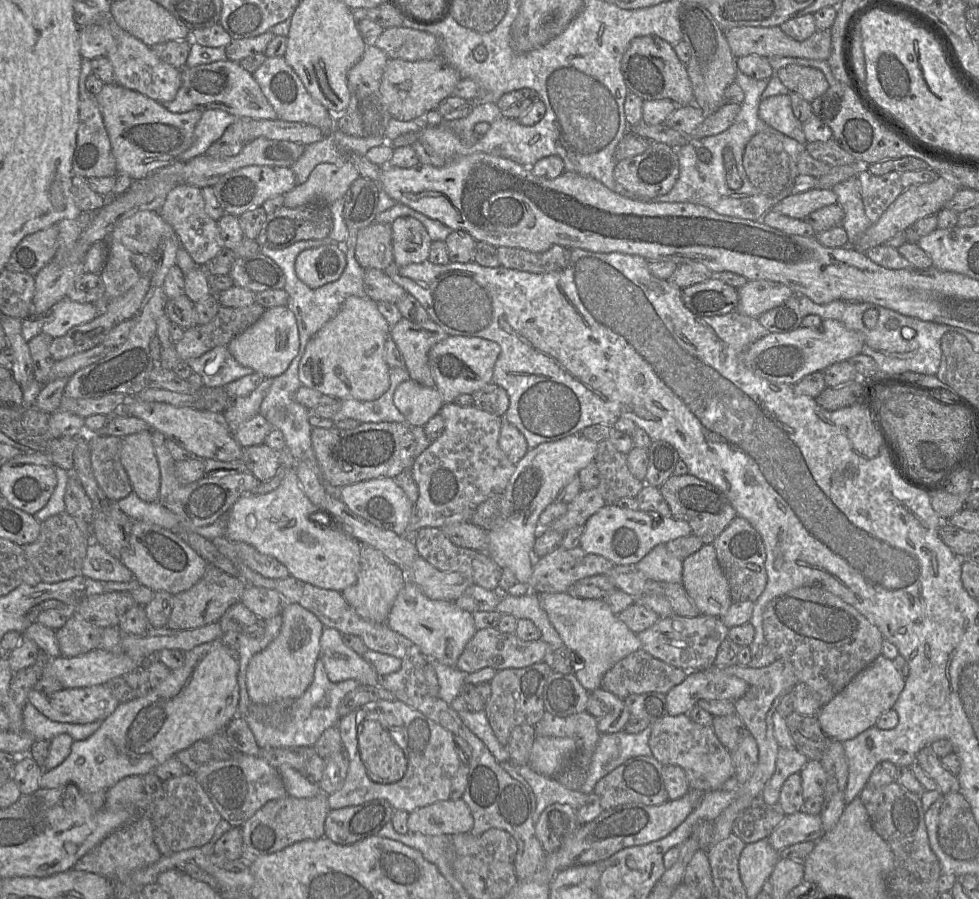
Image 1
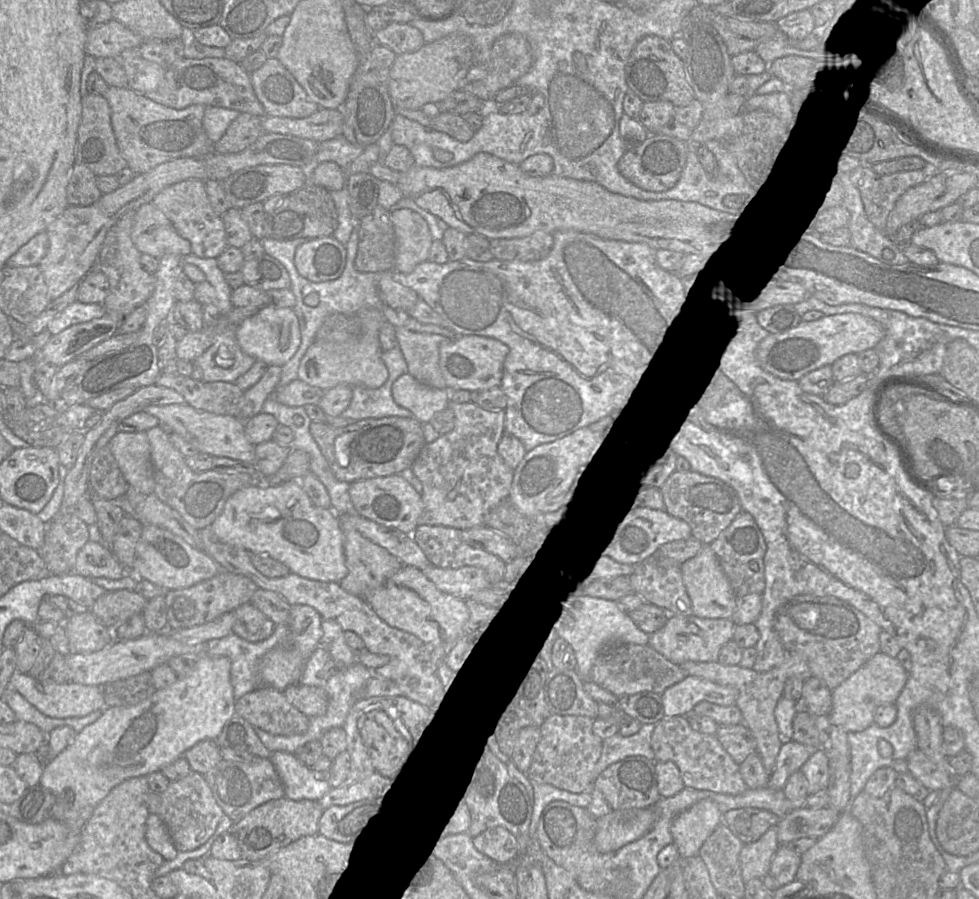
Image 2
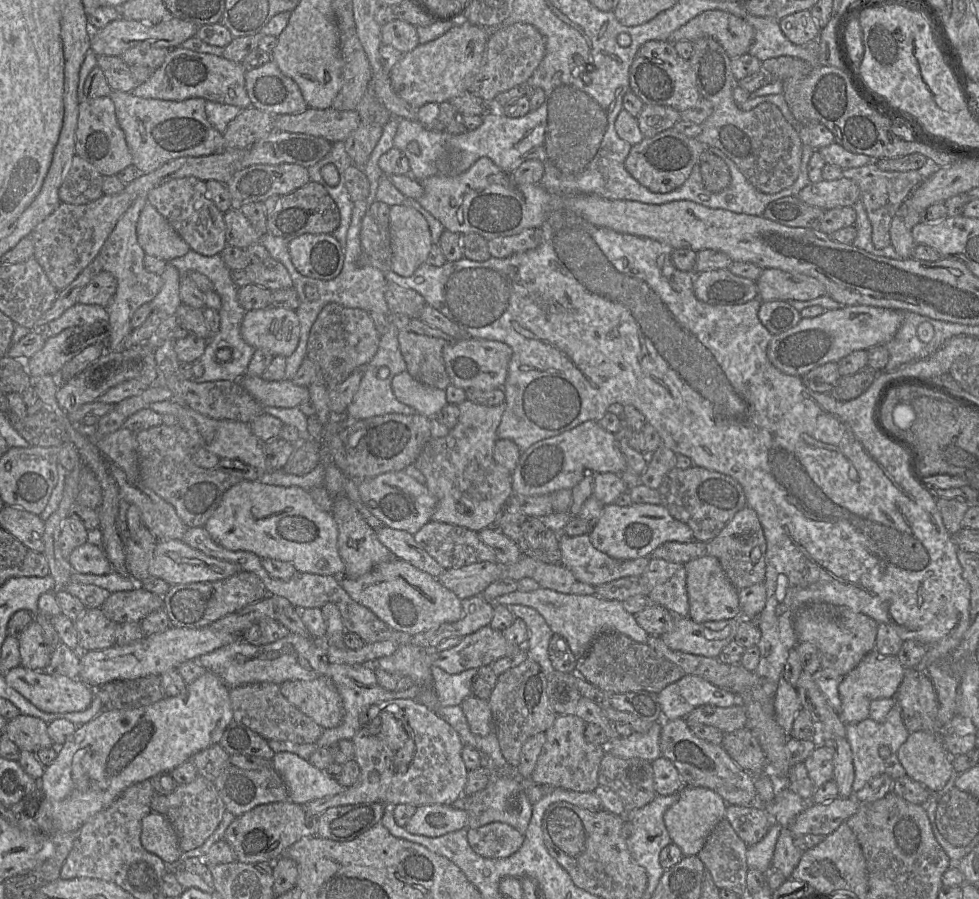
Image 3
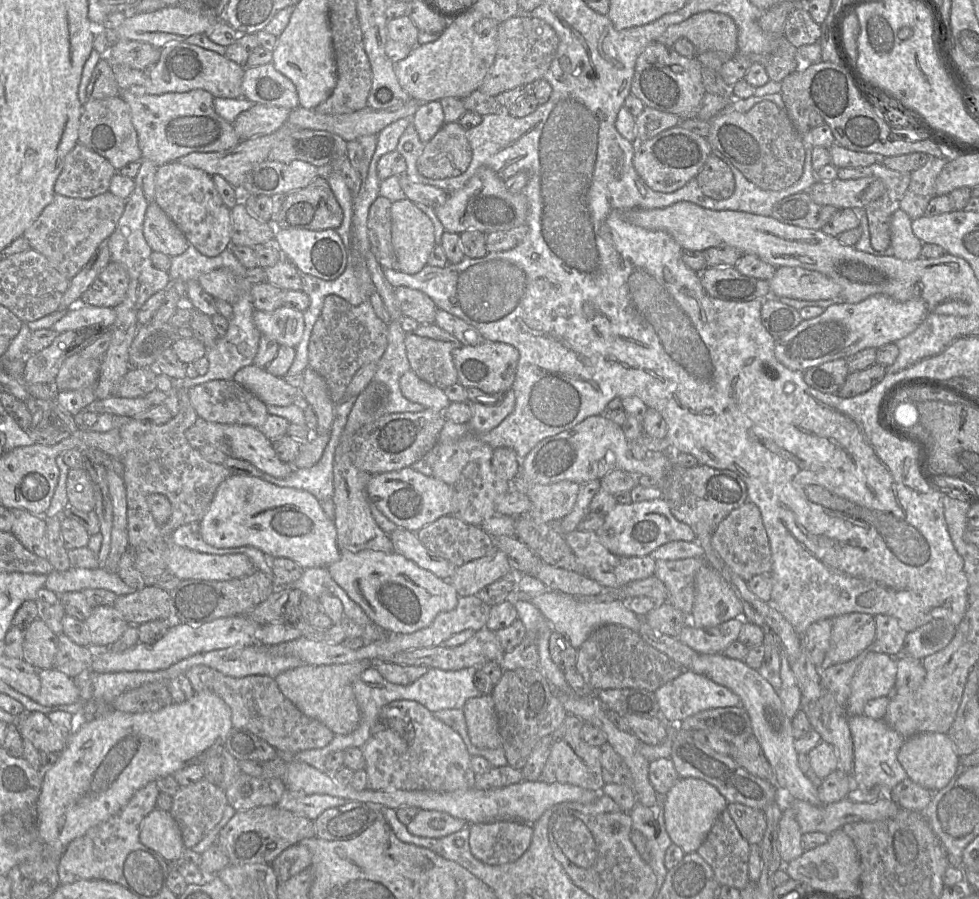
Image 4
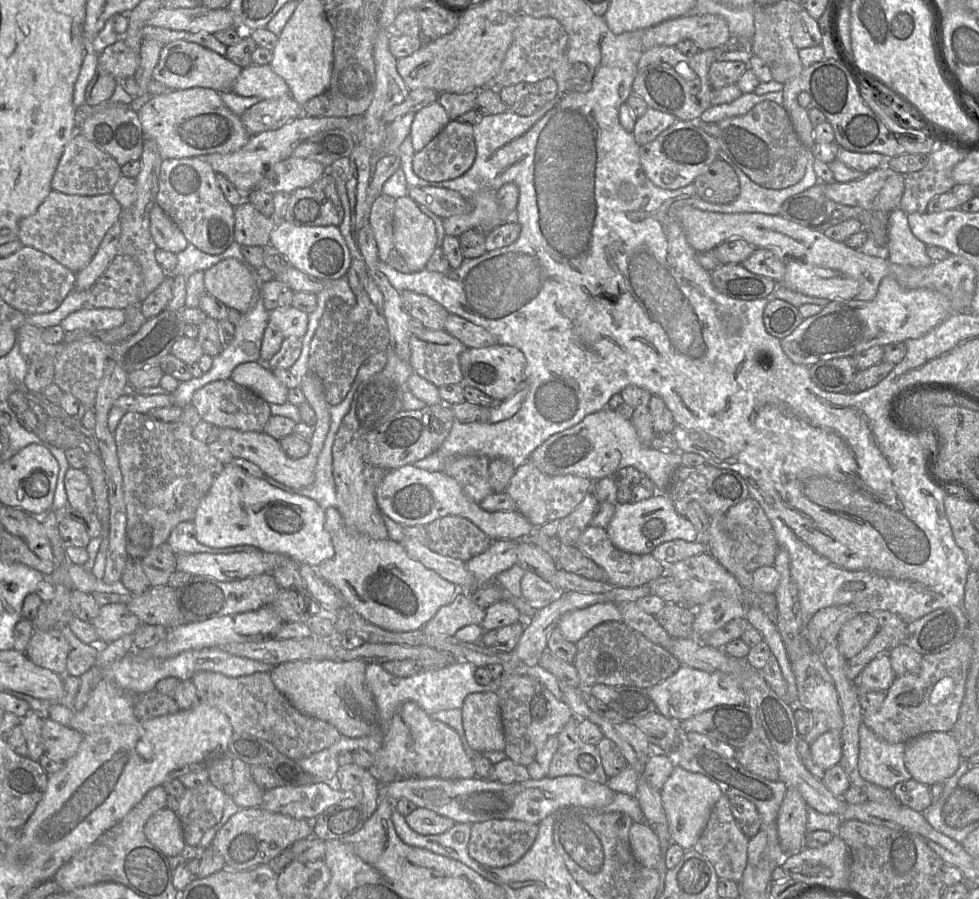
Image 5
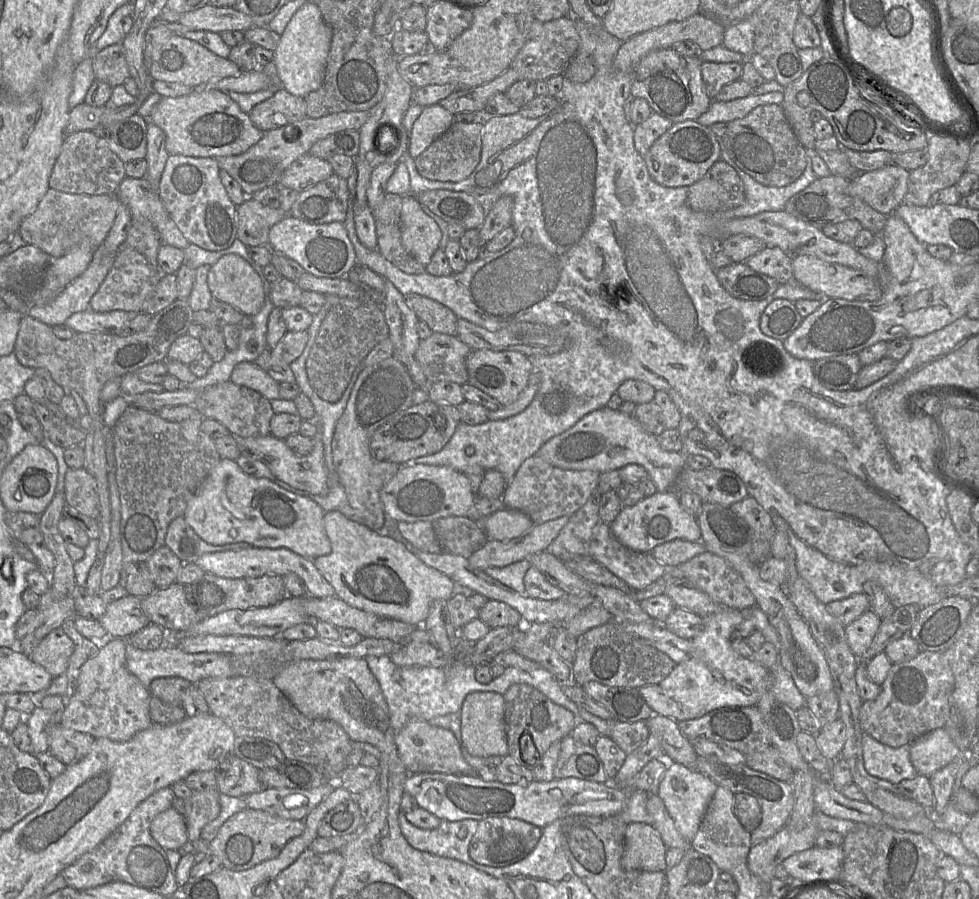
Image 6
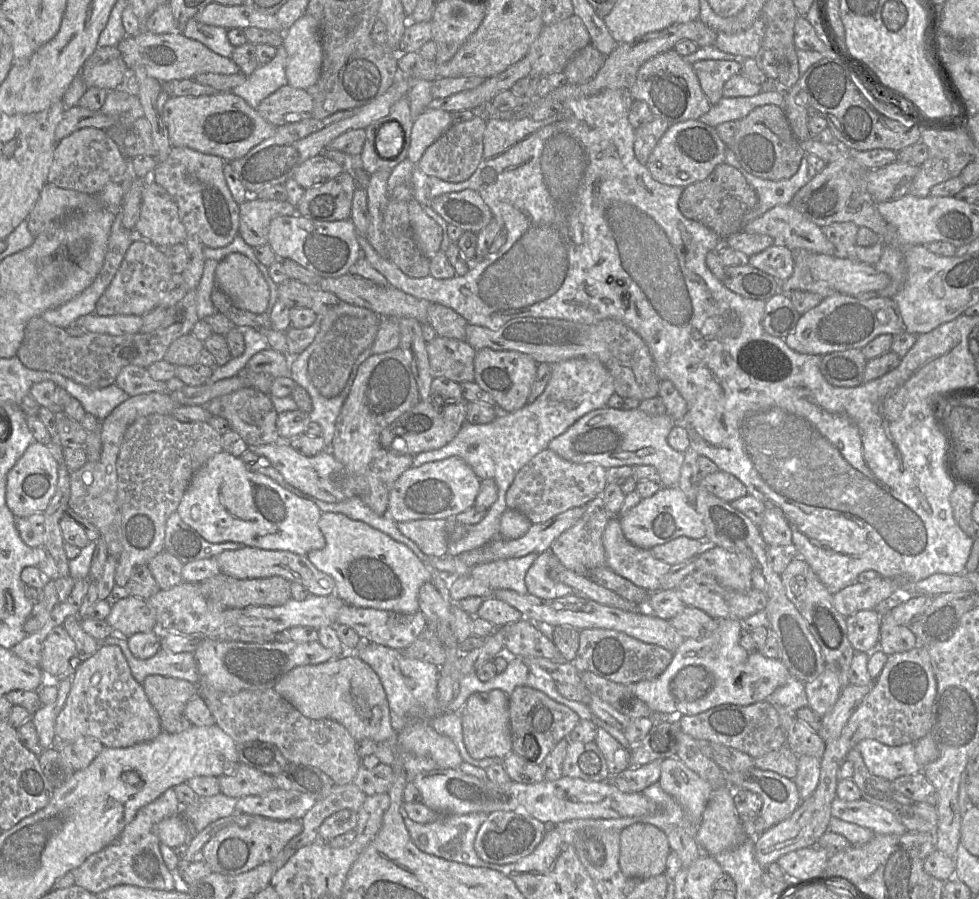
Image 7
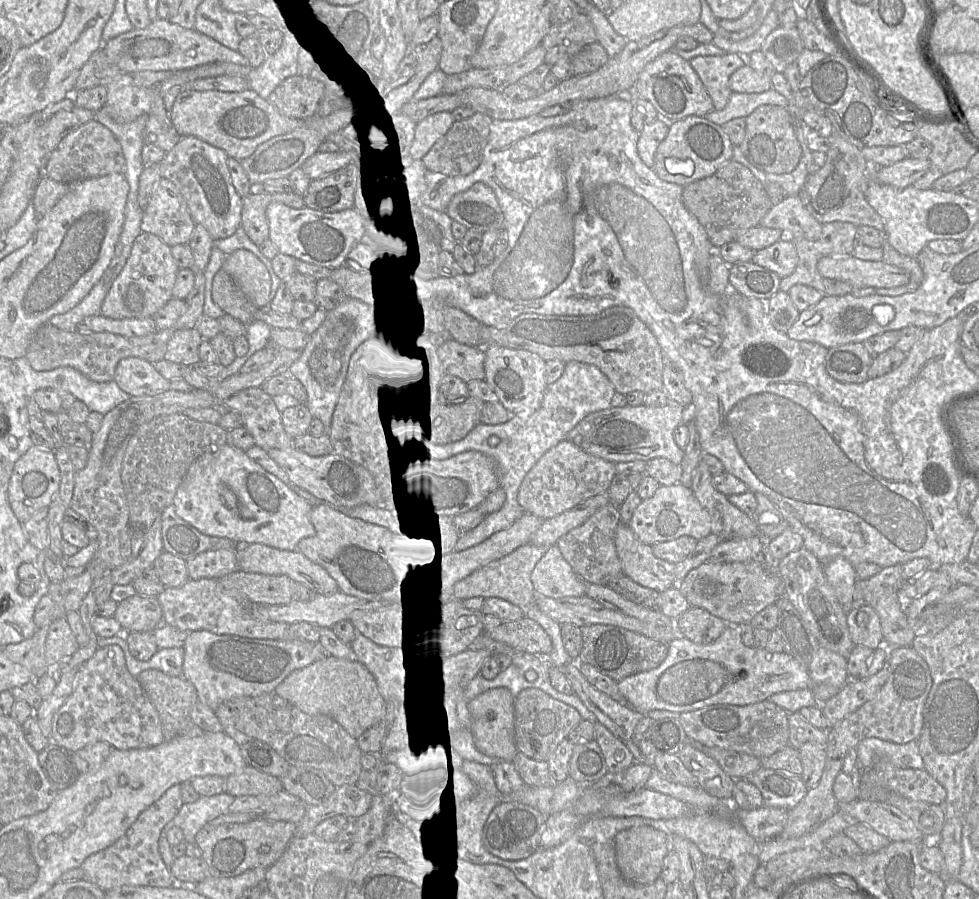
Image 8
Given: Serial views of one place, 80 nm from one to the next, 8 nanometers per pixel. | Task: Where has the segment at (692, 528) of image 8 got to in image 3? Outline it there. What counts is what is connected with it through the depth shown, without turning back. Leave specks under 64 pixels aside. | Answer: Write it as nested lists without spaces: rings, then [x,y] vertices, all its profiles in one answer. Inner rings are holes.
[[[612,503],[604,506],[599,520],[589,532],[589,538],[597,550],[610,557],[631,560],[650,557],[656,548],[666,542],[692,542],[694,535],[686,523],[672,517],[662,504],[632,503],[622,507]]]

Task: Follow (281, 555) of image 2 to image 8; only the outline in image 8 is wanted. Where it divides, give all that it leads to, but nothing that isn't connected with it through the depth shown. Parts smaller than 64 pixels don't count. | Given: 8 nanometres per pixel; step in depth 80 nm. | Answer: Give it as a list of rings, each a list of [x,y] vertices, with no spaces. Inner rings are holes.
[[[228,444],[196,459],[172,505],[181,519],[202,534],[228,538],[236,545],[264,544],[294,551],[300,540],[316,533],[310,521],[313,506],[250,459],[245,451]]]

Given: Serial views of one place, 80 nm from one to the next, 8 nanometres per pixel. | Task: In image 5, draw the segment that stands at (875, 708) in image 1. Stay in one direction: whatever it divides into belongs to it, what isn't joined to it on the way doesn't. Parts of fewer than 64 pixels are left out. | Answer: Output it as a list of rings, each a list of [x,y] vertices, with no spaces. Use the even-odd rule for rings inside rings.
[[[888,653],[877,655],[865,666],[855,681],[859,697],[860,693],[865,692],[887,692],[895,677]]]

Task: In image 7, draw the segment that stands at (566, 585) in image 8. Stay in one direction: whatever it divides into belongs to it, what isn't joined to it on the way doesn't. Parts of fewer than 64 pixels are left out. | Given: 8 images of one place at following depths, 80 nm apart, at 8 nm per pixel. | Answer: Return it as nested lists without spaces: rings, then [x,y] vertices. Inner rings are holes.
[[[551,549],[540,553],[525,575],[528,593],[539,598],[554,599],[574,594],[571,587],[554,581],[549,576],[550,569],[560,561]]]

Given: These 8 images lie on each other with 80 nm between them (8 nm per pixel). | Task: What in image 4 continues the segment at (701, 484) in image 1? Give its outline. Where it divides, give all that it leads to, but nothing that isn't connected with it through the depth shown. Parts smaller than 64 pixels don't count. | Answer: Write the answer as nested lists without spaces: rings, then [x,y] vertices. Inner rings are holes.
[[[672,462],[659,487],[674,517],[688,524],[696,534],[696,539],[698,535],[713,534],[731,511],[748,501],[746,484],[737,473],[702,464],[683,467]]]

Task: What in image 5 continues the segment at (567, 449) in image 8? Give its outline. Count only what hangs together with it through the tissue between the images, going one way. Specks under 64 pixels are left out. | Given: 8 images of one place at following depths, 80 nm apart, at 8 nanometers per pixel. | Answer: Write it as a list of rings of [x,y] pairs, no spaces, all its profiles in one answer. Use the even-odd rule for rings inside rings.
[[[529,459],[519,466],[506,489],[515,501],[517,510],[538,528],[550,521],[562,520],[582,502],[592,480],[572,474],[548,475],[539,470]]]

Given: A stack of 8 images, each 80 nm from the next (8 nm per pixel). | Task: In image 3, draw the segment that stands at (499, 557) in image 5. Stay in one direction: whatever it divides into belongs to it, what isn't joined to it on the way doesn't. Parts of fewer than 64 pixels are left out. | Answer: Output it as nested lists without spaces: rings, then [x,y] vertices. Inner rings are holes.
[[[490,561],[474,563],[444,570],[437,580],[463,600],[481,595],[492,582],[501,578],[502,566]]]

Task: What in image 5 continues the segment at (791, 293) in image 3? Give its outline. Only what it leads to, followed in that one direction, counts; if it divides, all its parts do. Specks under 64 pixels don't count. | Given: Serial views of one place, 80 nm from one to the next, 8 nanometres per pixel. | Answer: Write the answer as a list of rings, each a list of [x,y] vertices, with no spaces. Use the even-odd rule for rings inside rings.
[[[796,261],[786,263],[781,284],[808,296],[832,300],[855,299],[859,283],[835,270],[821,268]]]

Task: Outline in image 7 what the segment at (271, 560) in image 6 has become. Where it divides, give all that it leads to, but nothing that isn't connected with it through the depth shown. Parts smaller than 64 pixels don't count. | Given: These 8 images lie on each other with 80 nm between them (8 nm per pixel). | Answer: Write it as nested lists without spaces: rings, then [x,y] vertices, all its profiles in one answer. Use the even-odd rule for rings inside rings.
[[[244,546],[239,550],[224,551],[215,557],[221,573],[238,579],[259,579],[280,576],[289,582],[304,586],[313,596],[329,596],[335,594],[335,582],[328,574],[317,569],[305,555],[290,551],[265,550]]]

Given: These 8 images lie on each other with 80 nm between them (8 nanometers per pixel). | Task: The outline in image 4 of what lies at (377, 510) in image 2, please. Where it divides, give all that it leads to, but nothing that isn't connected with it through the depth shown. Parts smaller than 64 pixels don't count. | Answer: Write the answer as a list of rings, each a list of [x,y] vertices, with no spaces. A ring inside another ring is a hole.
[[[411,467],[372,475],[366,492],[370,503],[398,528],[416,533],[442,516],[455,513],[455,494],[451,486]]]

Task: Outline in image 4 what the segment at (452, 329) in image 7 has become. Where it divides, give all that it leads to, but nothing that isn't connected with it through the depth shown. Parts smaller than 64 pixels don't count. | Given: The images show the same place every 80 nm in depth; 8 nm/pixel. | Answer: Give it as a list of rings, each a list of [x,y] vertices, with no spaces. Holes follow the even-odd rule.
[[[396,287],[395,298],[404,317],[410,317],[420,324],[434,323],[438,308],[423,292],[407,287]]]

